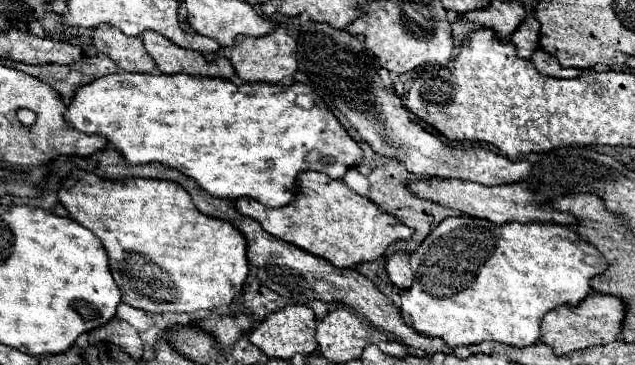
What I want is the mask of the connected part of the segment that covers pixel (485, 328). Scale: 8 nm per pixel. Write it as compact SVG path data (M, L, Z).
M463 215L463 217L447 217L443 219L425 239L423 243L419 245L419 249L415 253L411 253L411 261L417 261L417 275L415 275L415 281L411 287L407 289L401 289L399 291L399 297L401 297L401 315L403 315L403 321L427 335L427 337L439 337L443 339L449 347L461 347L461 345L477 345L477 343L483 343L483 341L499 341L499 343L505 343L505 345L513 345L513 347L527 347L527 345L533 345L537 339L539 339L539 323L543 319L543 315L563 303L569 303L569 305L577 305L581 299L585 299L591 291L589 283L595 275L603 273L605 271L605 257L599 255L599 251L593 247L593 245L587 245L583 243L577 233L571 229L571 227L565 227L565 225L557 225L557 223L505 223L505 225L493 225L491 221L487 219L475 219L475 217L469 217L469 215Z

